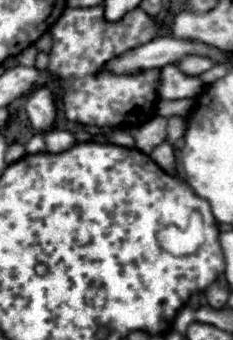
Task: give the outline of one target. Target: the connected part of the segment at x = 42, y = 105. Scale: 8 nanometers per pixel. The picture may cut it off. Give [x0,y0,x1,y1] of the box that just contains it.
[26,87,56,131]

